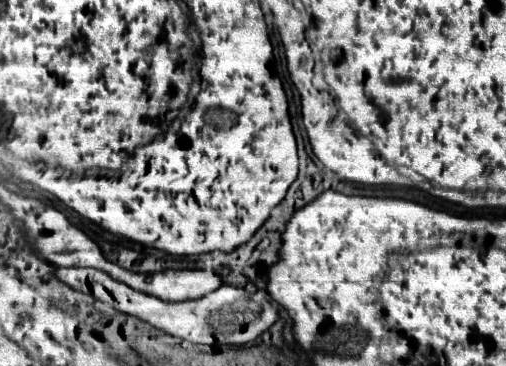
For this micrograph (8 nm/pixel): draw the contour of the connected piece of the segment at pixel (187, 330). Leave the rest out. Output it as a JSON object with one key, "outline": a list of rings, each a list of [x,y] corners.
{"outline":[[[57,269],[55,275],[67,283],[69,287],[81,291],[81,293],[91,293],[95,299],[103,301],[105,305],[123,311],[127,315],[145,319],[149,325],[191,341],[191,343],[207,343],[207,335],[215,339],[217,345],[245,345],[255,341],[259,335],[263,335],[277,319],[279,311],[273,301],[269,301],[267,293],[249,293],[245,289],[233,287],[233,285],[221,285],[217,291],[207,293],[201,299],[191,299],[191,301],[179,301],[179,303],[169,303],[161,301],[159,297],[141,293],[121,281],[111,279],[107,273],[97,271],[97,269]]]}

